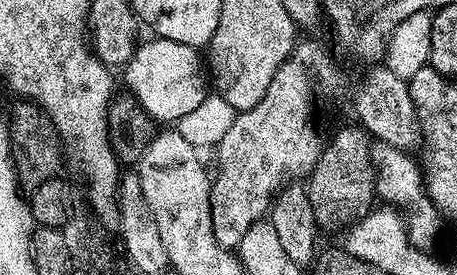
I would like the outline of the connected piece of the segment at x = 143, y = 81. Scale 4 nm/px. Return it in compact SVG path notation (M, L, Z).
M158 36L150 40L152 42L144 41L136 49L134 56L125 67L127 86L131 89L132 96L139 101L140 108L147 113L148 119L159 124L162 122L175 124L179 118L188 116L193 108L207 98L209 74L201 65L201 54L196 47L177 44L173 40L165 40Z

